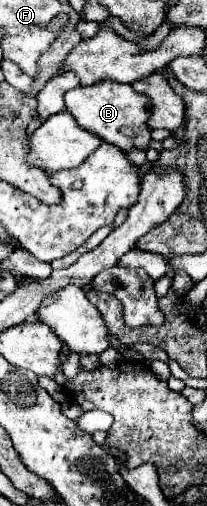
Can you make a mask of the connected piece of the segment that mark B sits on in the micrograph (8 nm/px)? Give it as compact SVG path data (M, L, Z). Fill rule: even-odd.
M104 80L94 86L78 86L64 94L64 102L66 110L76 118L76 122L84 130L100 136L104 142L110 142L124 152L128 152L132 146L148 150L150 130L146 126L146 120L150 116L150 102L130 84L116 84L112 80Z

